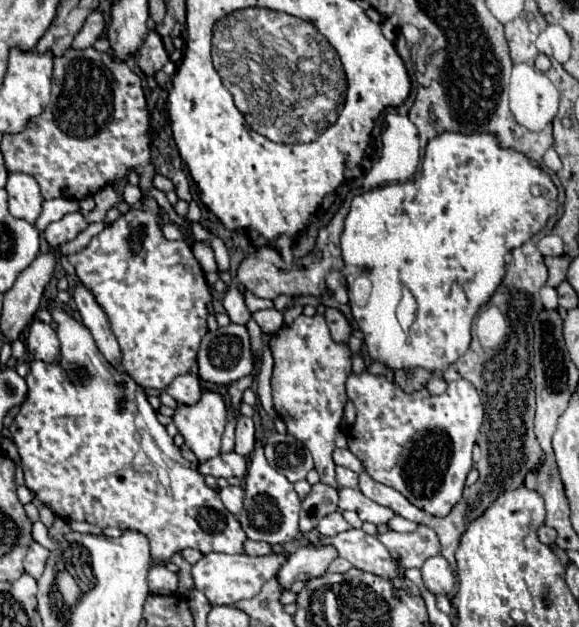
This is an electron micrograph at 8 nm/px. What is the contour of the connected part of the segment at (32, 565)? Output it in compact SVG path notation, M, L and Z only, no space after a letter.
M31 542L29 546L29 552L23 560L23 566L25 566L25 572L31 574L33 578L39 578L41 572L43 572L43 566L45 566L45 560L49 556L49 550L43 548L39 542Z

